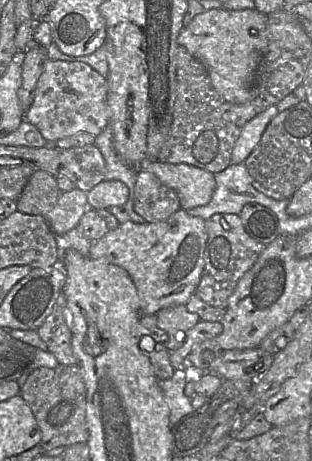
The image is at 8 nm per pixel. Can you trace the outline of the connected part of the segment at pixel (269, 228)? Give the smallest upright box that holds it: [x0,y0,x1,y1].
[240,203,279,246]

